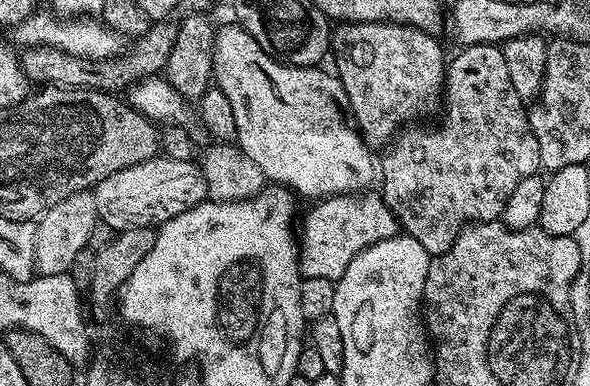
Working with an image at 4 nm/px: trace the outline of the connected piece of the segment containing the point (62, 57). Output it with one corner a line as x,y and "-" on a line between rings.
166,20
150,25
149,30
132,43
134,46
130,50
128,47
120,56
105,58
101,62
71,56
67,52
50,46
24,47
20,51
19,57
23,72
29,77
30,83
36,84
38,87
76,86
106,92
125,92
133,83
160,75
164,71
167,56
171,56
171,48
175,48
176,35
177,26
172,21

